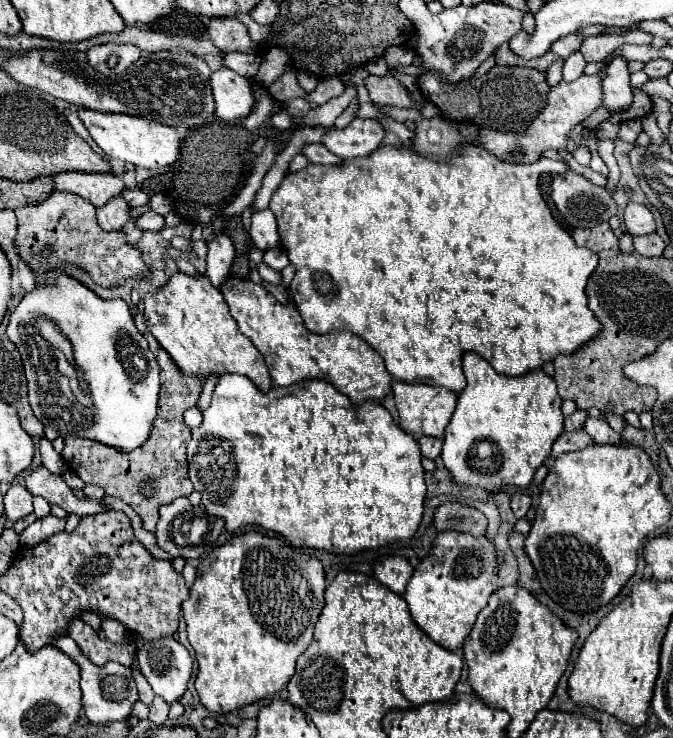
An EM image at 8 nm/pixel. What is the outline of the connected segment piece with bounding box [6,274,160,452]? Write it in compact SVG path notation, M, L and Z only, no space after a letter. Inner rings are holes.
M60 274L54 286L36 286L34 292L28 292L22 298L10 316L6 330L8 338L22 352L26 368L28 364L32 366L28 354L28 324L38 324L40 318L50 320L70 340L74 362L80 366L88 384L88 396L80 390L80 404L70 400L50 400L50 396L32 396L44 392L28 390L30 404L40 404L40 416L44 416L40 422L54 428L64 438L88 438L120 452L140 448L148 440L158 412L160 368L146 338L136 330L128 304L124 300L102 300L66 274Z

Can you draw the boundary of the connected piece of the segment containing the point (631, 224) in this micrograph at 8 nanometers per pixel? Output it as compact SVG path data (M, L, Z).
M628 202L626 210L624 210L624 224L626 224L628 234L632 234L632 236L646 236L646 234L656 232L654 216L644 204Z

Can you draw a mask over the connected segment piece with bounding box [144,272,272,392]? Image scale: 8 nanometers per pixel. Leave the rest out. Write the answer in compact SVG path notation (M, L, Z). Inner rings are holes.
M182 272L174 274L162 290L144 298L144 318L152 336L160 346L164 346L168 356L172 356L174 364L186 376L208 378L212 374L222 376L236 372L248 376L260 392L268 392L272 388L270 372L262 354L238 330L222 292L214 288L208 278L194 278Z

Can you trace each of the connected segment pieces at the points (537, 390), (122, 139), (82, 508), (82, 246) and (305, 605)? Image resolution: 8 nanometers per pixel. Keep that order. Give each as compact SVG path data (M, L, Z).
M474 352L464 354L462 366L468 386L458 394L458 404L450 424L446 426L442 448L442 462L450 472L450 478L460 486L480 488L488 494L502 492L504 488L526 488L532 482L536 468L542 466L550 456L552 444L564 430L564 418L560 412L562 402L556 390L556 382L542 370L528 372L526 376L498 374L482 356Z
M80 108L80 118L88 132L92 134L94 142L110 156L122 162L134 164L138 168L164 168L176 162L176 154L180 150L180 136L174 128L152 122L138 116L124 116L124 114L100 114L86 108Z
M40 466L38 470L34 470L32 474L26 476L26 488L30 490L32 496L42 496L50 504L56 504L56 506L64 508L66 512L72 512L78 516L100 514L100 512L108 510L104 500L76 498L72 488L64 482L64 478L48 472L44 466Z
M56 190L44 202L16 208L14 212L18 218L18 254L36 276L42 272L62 270L64 264L82 268L102 288L120 286L128 278L150 276L150 268L144 264L142 252L126 242L124 232L104 232L96 220L96 206L80 196Z
M250 530L208 552L196 570L189 598L182 602L182 614L186 620L188 642L196 652L196 690L200 704L214 714L228 714L240 706L278 694L292 678L298 656L310 646L314 624L324 608L326 580L320 560L278 538Z

